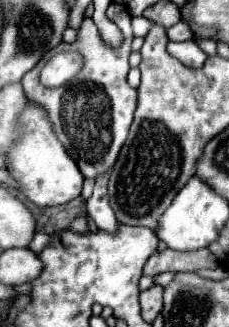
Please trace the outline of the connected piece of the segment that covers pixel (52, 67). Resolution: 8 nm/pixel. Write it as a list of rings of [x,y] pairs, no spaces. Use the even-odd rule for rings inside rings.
[[[61,51],[61,53],[55,53],[45,63],[39,79],[45,87],[61,87],[69,79],[73,79],[81,71],[81,67],[83,67],[83,59],[77,51]]]

